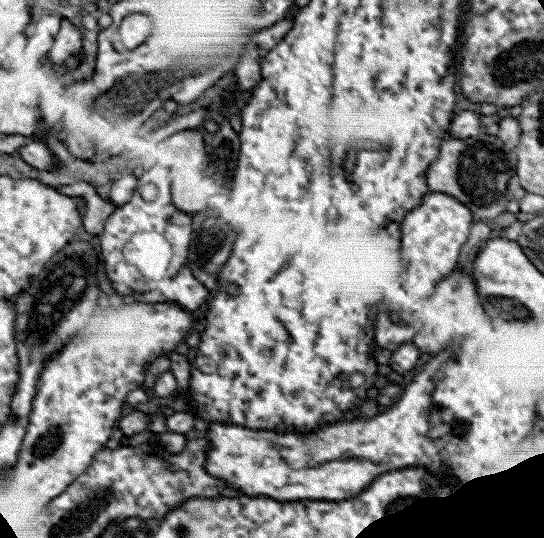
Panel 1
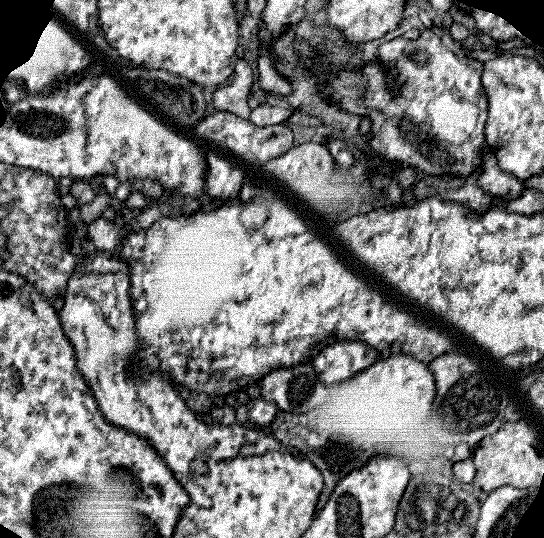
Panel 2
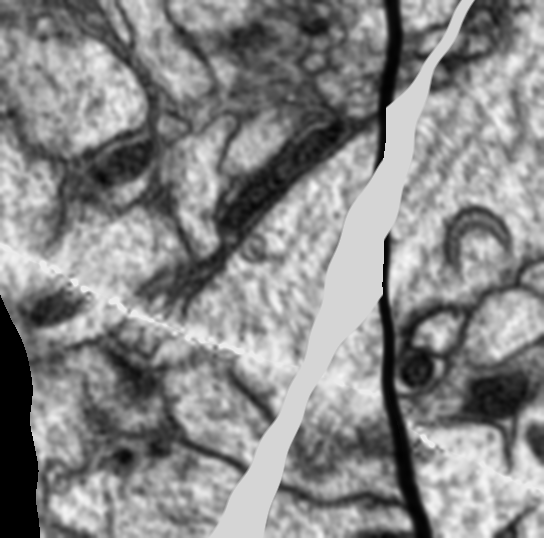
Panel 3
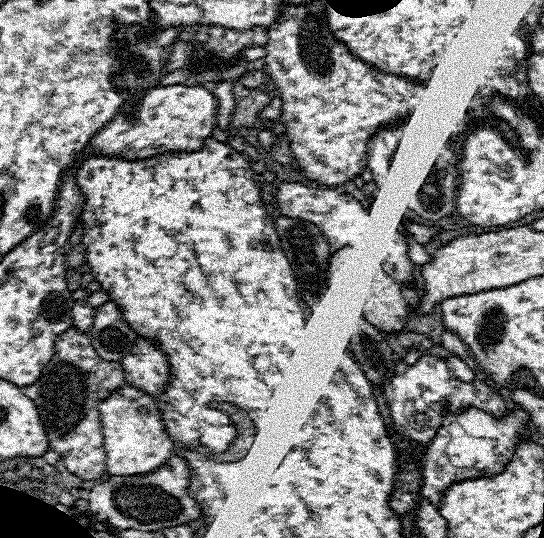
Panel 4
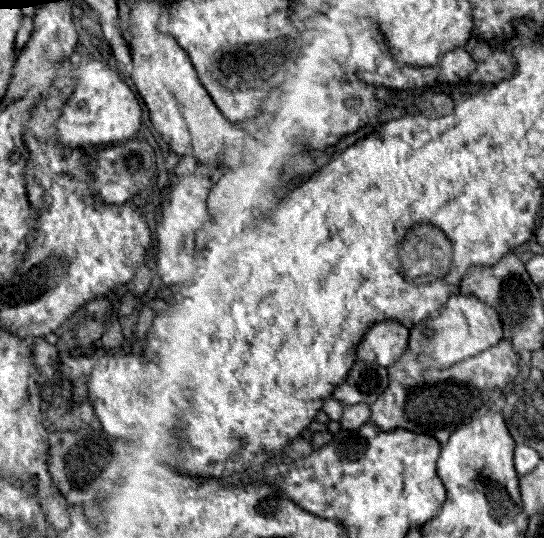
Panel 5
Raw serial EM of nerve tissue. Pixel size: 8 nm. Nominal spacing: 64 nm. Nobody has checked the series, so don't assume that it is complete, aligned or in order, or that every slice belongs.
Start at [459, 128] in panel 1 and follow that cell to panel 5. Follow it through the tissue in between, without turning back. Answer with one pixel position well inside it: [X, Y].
[542, 267]

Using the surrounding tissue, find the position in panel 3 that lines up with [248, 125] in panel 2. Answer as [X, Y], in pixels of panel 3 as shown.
[190, 130]

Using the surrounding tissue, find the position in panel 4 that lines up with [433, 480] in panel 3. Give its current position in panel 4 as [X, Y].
[19, 304]

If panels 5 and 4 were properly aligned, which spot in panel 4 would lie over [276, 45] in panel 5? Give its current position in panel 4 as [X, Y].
[502, 369]

